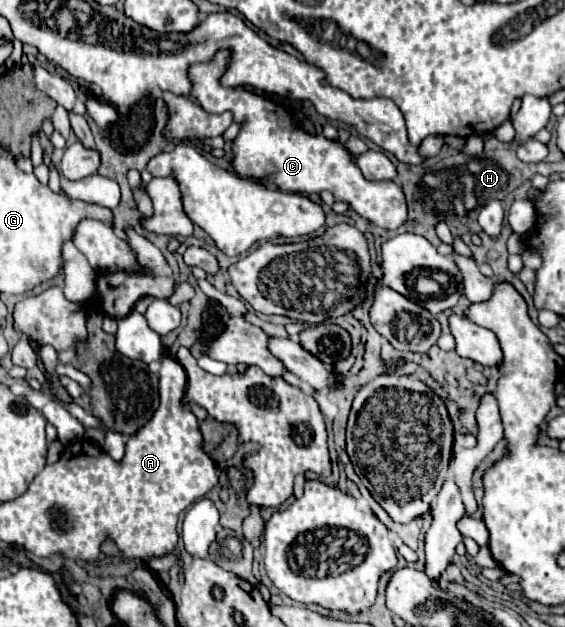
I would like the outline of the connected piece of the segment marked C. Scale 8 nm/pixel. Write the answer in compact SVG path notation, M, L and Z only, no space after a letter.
M219 51L211 63L193 65L189 69L189 77L193 81L193 95L199 99L199 105L205 111L231 111L233 119L243 123L233 143L233 165L241 177L265 177L279 189L293 193L319 193L329 189L337 201L349 203L355 213L383 229L397 229L407 221L405 195L395 181L367 181L341 143L333 143L323 135L309 135L301 129L299 121L287 107L275 105L273 101L249 91L223 89L219 85L219 75L223 73L225 65L227 51Z

